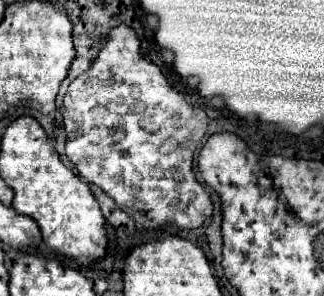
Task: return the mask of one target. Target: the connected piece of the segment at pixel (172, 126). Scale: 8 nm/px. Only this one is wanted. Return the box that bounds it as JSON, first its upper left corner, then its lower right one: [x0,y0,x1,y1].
[65,26,213,232]

